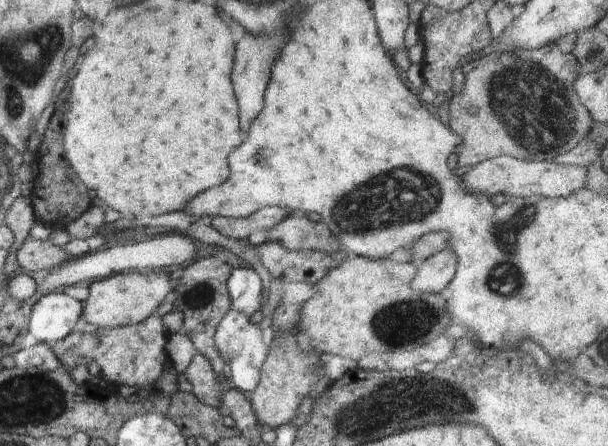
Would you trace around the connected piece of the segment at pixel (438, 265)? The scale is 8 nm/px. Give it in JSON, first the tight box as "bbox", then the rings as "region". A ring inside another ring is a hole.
{"bbox":[410,247,457,294],"region":[[[449,247],[442,249],[439,253],[428,257],[422,265],[416,268],[416,274],[410,286],[414,290],[439,294],[450,284],[456,274],[457,264],[457,254],[454,254]]]}

